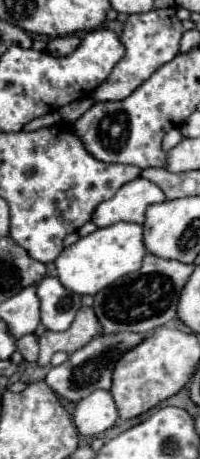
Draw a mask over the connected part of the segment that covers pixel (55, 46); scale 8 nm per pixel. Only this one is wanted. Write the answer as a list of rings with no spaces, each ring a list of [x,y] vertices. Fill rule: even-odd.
[[[71,34],[71,36],[59,36],[59,38],[51,38],[47,44],[47,52],[53,56],[67,56],[71,54],[77,46],[79,46],[79,36]]]

